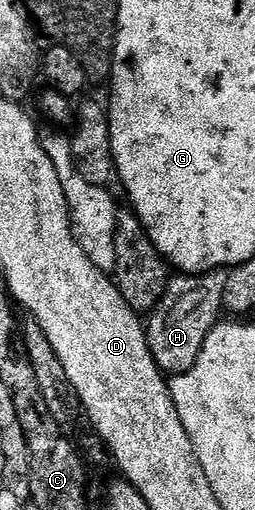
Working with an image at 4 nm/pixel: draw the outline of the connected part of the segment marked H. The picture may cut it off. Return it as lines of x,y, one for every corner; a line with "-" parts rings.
221,271
206,273
179,273
168,280
169,291
166,291
154,308
154,313
148,318
146,333
147,340
160,368
165,373
186,374
195,366
203,348
205,337
219,322
220,311
224,308
224,289
226,274

